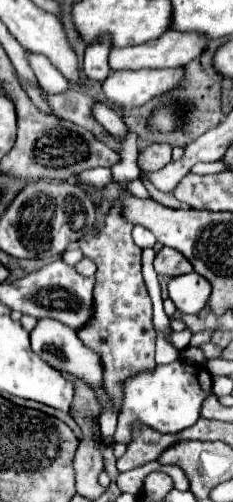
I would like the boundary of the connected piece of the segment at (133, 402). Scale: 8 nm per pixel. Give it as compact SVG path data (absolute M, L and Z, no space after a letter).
M176 360L172 364L156 366L152 372L138 372L130 380L122 382L122 408L118 416L118 428L114 432L114 444L130 442L134 422L142 422L158 432L178 434L200 418L200 406L208 394L212 394L212 376L202 366Z

